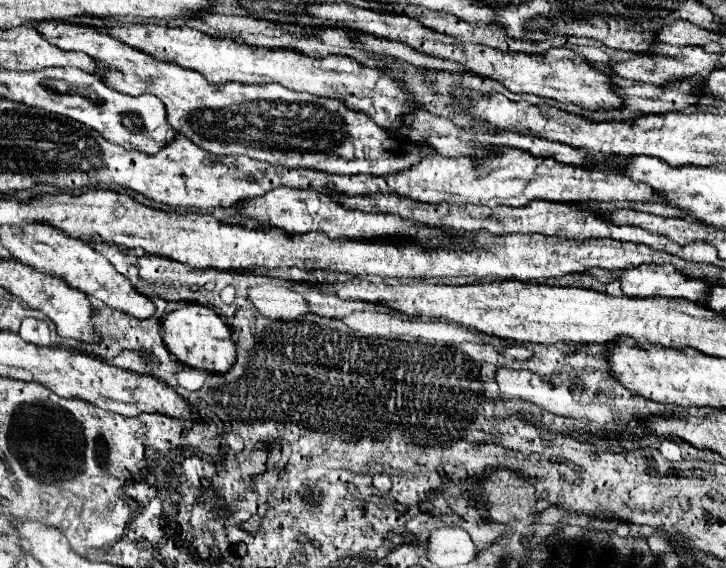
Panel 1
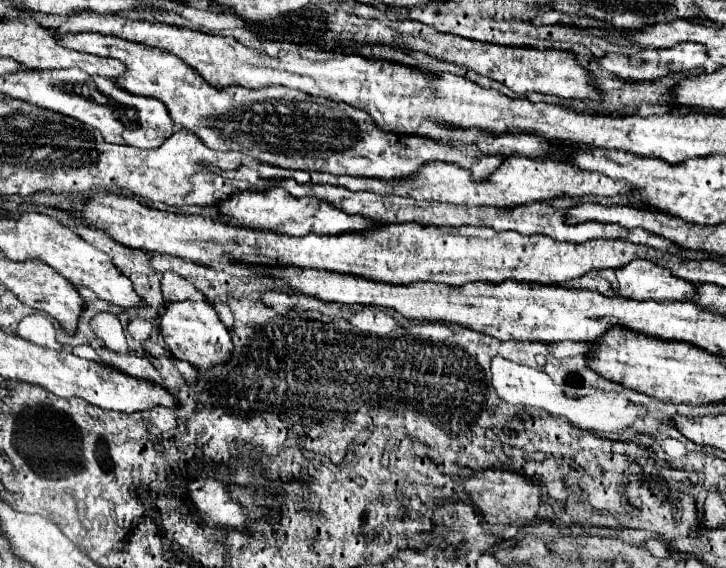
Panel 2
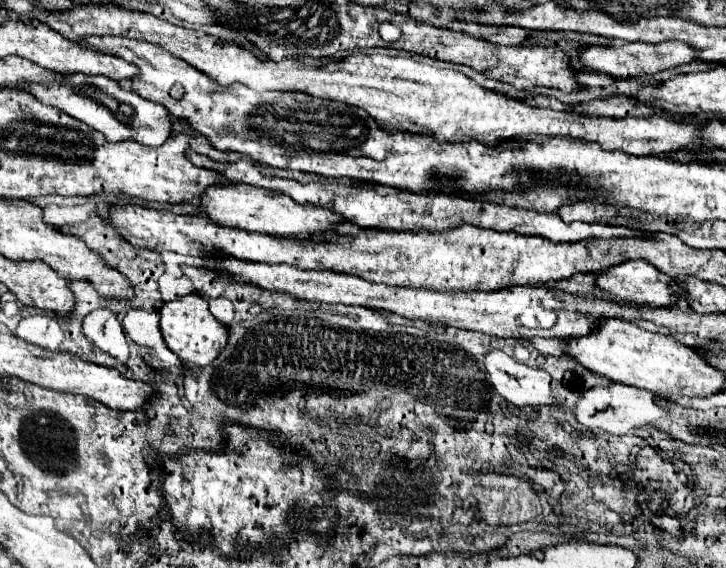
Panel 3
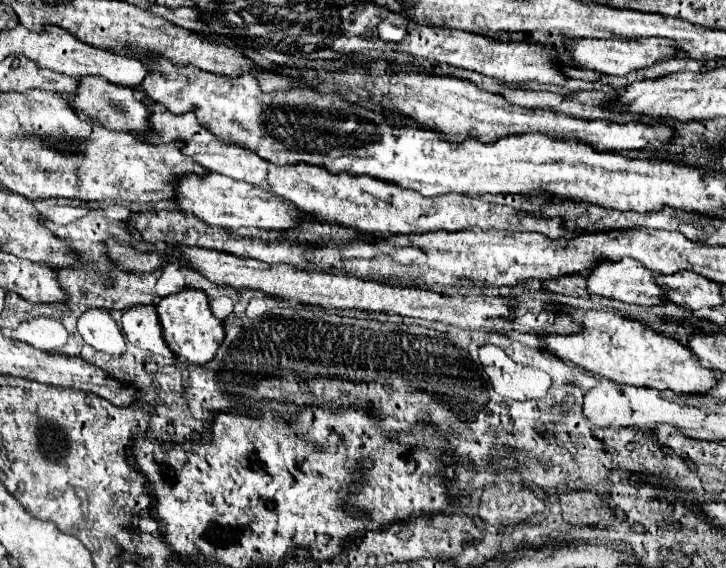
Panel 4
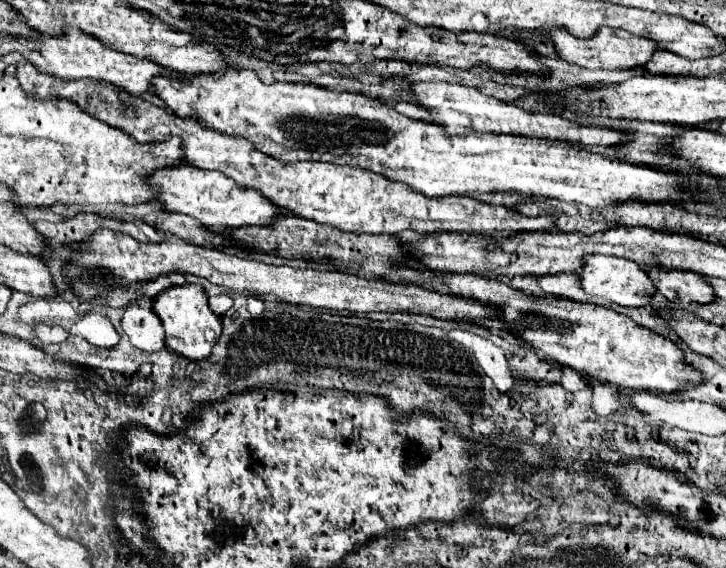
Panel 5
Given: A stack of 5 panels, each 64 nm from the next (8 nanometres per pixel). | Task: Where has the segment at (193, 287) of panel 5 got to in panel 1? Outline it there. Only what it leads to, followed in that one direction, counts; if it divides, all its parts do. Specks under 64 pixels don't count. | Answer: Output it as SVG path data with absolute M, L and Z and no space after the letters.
M182 302L178 310L172 310L162 320L162 338L168 350L178 362L206 370L206 372L226 372L236 362L236 346L232 342L230 328L216 314L214 306L198 302Z

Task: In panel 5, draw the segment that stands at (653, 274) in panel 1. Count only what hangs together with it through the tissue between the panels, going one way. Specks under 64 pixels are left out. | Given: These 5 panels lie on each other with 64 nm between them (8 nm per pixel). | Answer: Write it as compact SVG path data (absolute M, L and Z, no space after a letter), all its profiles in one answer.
M598 254L586 256L582 266L580 286L586 294L608 298L620 306L646 306L650 296L656 292L654 284L648 280L646 272L636 262L626 258L616 258L616 256L598 256Z

